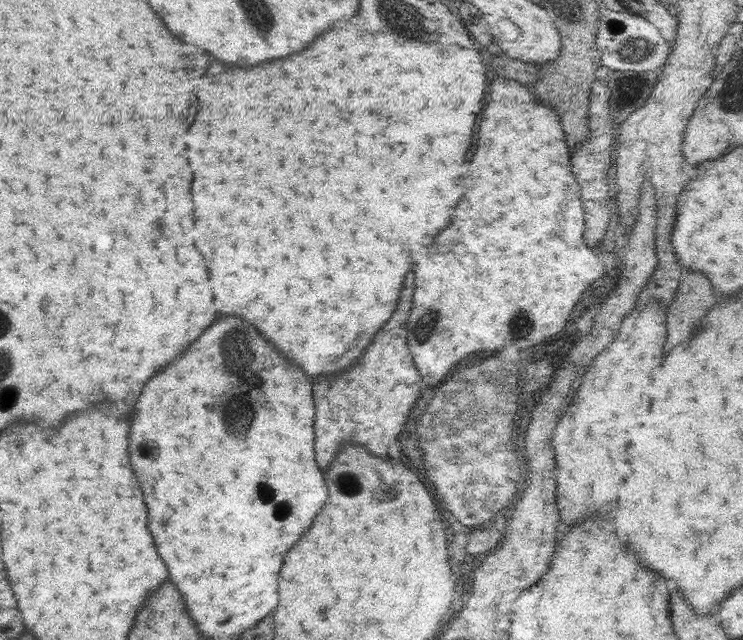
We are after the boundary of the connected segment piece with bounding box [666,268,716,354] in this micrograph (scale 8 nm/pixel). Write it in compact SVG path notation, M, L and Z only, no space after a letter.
M683 268L681 281L677 288L674 302L668 307L668 340L666 354L686 340L690 332L696 330L700 320L708 314L708 310L716 304L716 294L710 280L700 272L686 272Z

